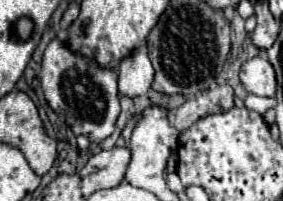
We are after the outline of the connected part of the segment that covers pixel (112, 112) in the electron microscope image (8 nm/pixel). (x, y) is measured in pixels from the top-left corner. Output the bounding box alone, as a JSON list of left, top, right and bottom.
[40,40,120,142]

